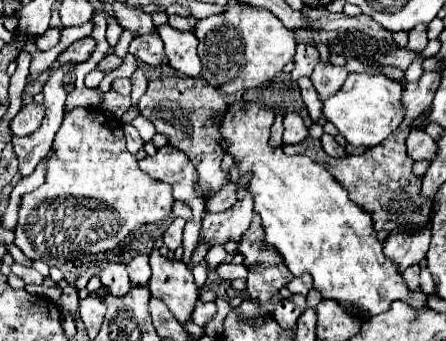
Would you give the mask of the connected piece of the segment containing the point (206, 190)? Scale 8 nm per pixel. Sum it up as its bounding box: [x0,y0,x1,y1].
[139,76,229,200]

